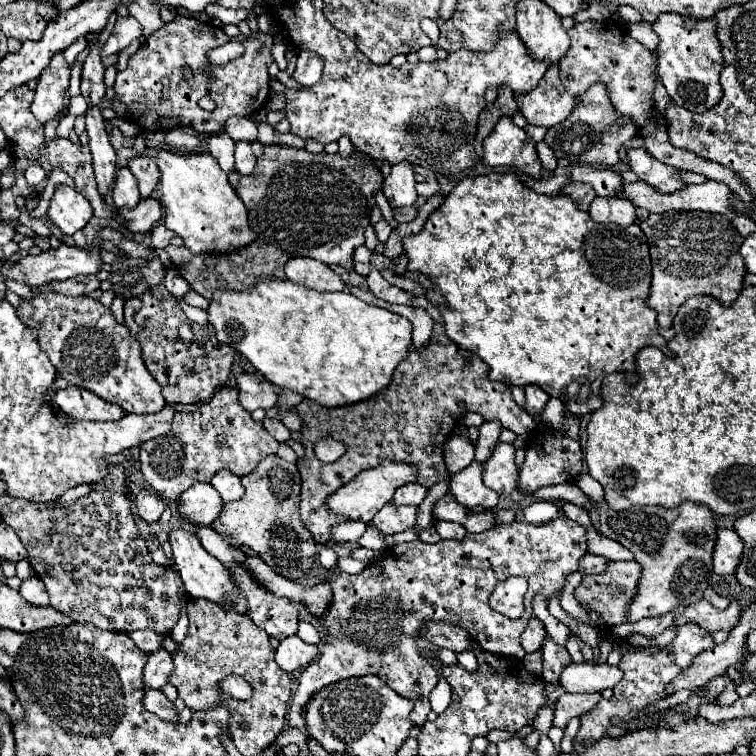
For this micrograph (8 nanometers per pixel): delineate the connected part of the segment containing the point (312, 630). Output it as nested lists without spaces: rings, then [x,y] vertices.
[[[300,622],[298,636],[300,636],[304,642],[312,642],[312,644],[318,644],[318,642],[320,642],[320,634],[318,634],[316,626],[312,626],[310,622]]]

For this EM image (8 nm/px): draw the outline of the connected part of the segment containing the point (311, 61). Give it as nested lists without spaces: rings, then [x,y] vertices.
[[[302,50],[302,52],[298,52],[298,62],[296,62],[296,70],[294,70],[292,78],[300,86],[310,86],[310,84],[316,84],[316,80],[320,80],[322,68],[324,68],[324,62],[320,60],[320,56]]]

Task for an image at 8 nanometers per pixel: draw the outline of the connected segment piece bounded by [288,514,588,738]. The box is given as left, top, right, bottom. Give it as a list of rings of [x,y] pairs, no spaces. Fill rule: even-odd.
[[[560,514],[540,526],[528,522],[496,524],[488,532],[466,534],[462,540],[440,540],[436,544],[414,540],[398,544],[380,552],[374,566],[368,566],[358,576],[328,576],[326,582],[330,582],[334,598],[322,624],[328,632],[326,646],[322,654],[304,668],[298,680],[300,684],[288,712],[288,728],[298,728],[310,738],[302,716],[310,698],[332,682],[364,674],[380,676],[394,692],[412,700],[414,708],[410,718],[416,726],[422,726],[430,712],[428,696],[438,684],[436,670],[420,656],[416,646],[422,624],[426,620],[442,620],[462,626],[474,640],[482,642],[486,652],[522,658],[524,650],[518,640],[534,616],[532,600],[536,592],[544,594],[546,600],[562,592],[566,576],[578,570],[578,560],[586,554],[586,528]],[[510,576],[524,576],[530,584],[526,612],[520,620],[508,620],[488,606],[488,596],[496,582]]]

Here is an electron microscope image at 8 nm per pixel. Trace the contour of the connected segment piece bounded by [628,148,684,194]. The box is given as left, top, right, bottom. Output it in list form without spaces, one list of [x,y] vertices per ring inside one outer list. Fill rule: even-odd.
[[[630,148],[628,150],[628,164],[630,170],[638,176],[638,180],[650,184],[658,192],[670,194],[684,186],[684,182],[678,178],[678,170],[672,166],[666,166],[658,162],[652,154],[648,154],[642,148]]]

